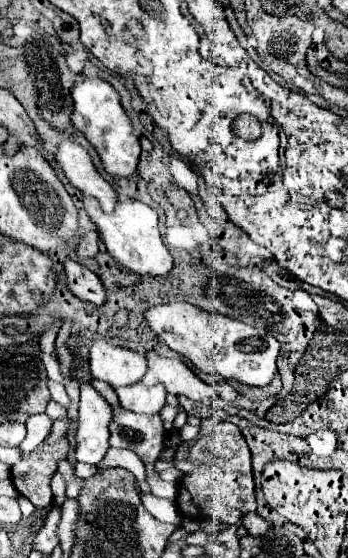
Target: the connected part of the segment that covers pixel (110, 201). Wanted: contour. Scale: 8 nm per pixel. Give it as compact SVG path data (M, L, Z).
M62 142L56 152L56 162L60 164L62 172L66 174L72 186L76 186L80 192L88 196L94 196L106 214L114 212L114 206L118 202L116 192L98 174L88 152L82 146L78 146L76 142Z

